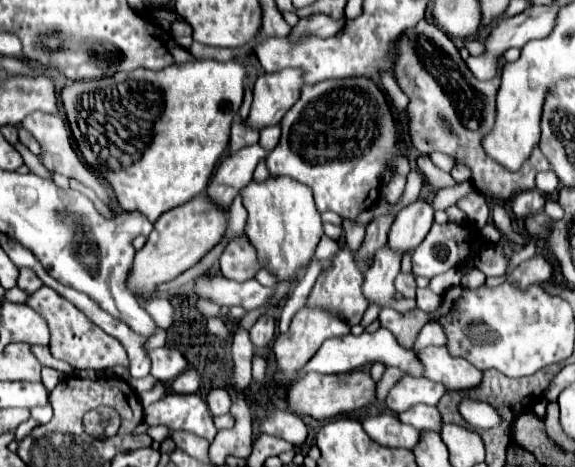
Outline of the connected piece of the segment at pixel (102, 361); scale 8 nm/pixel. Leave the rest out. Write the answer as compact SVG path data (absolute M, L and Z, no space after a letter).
M43 285L39 291L29 295L27 305L33 311L37 311L49 325L49 331L51 331L49 347L51 347L53 357L67 361L75 371L79 371L79 369L103 371L103 369L111 369L115 365L127 367L127 353L125 353L123 345L115 337L109 337L95 323L91 323L85 317L85 313L81 313L71 301L65 301L65 297L61 297L55 289L49 289L47 285Z

